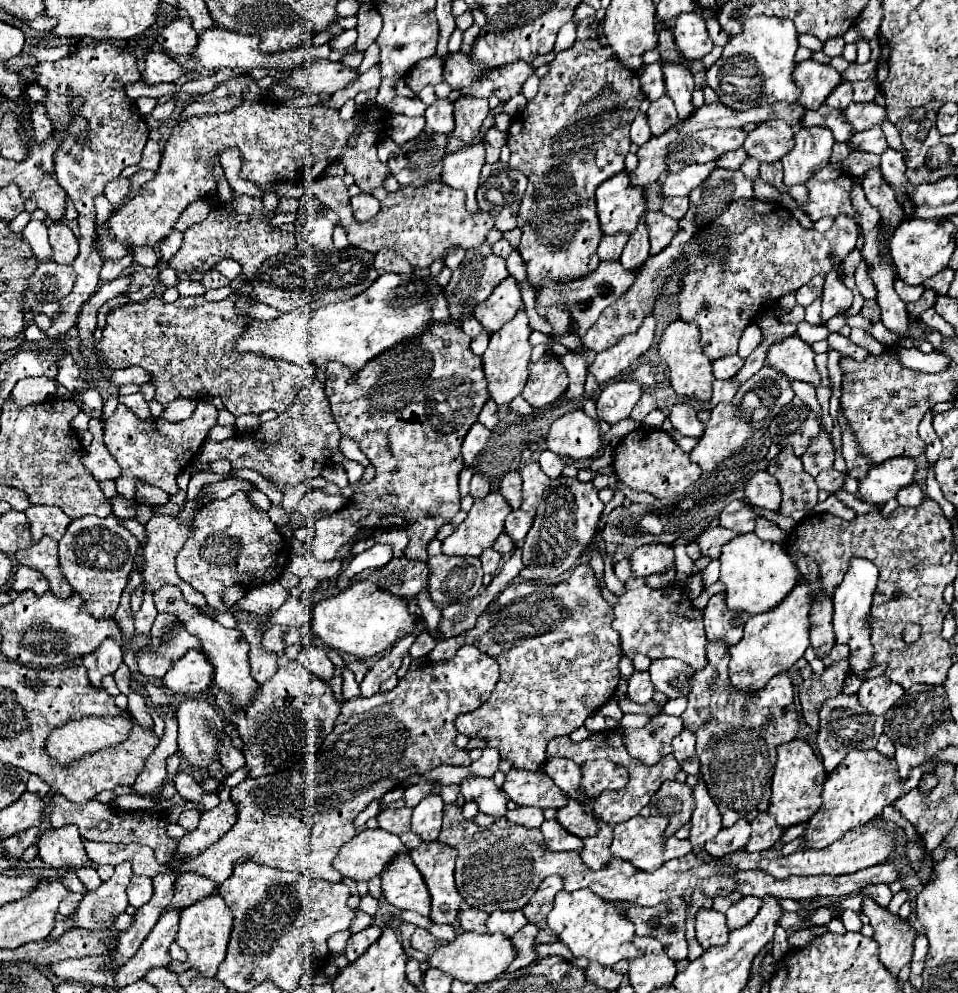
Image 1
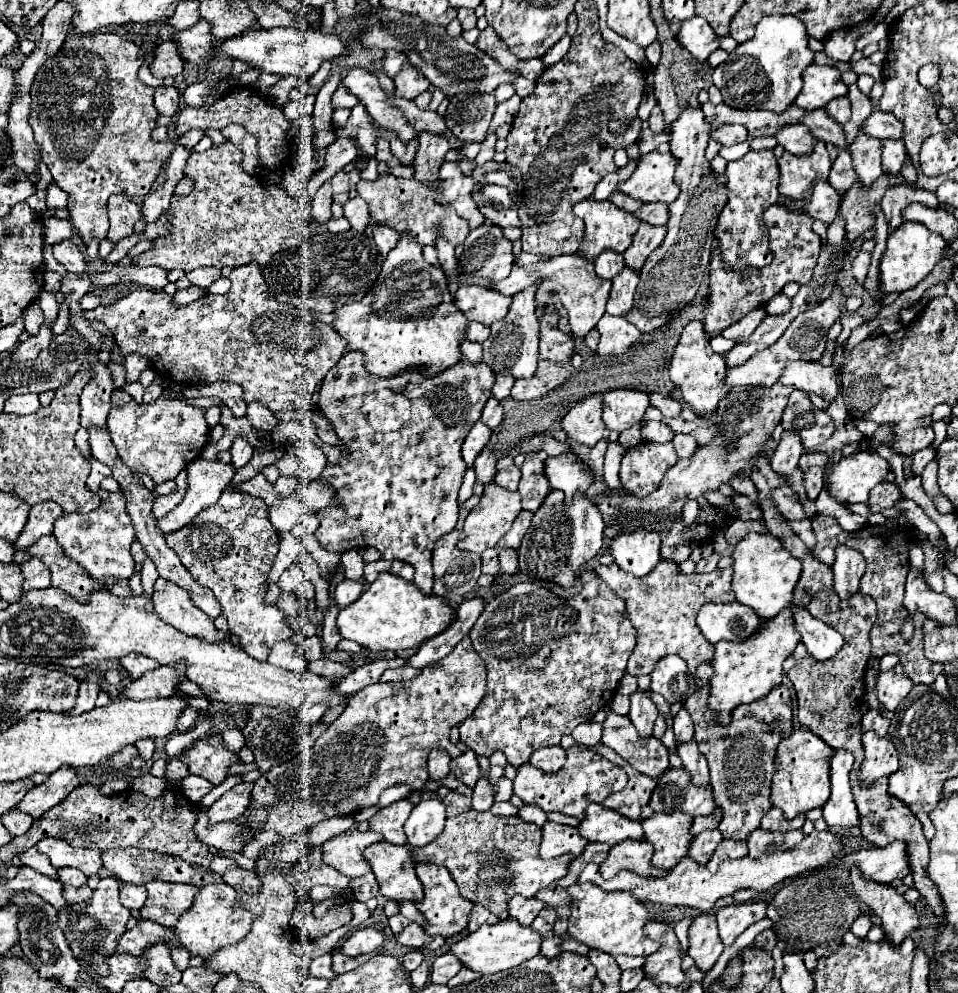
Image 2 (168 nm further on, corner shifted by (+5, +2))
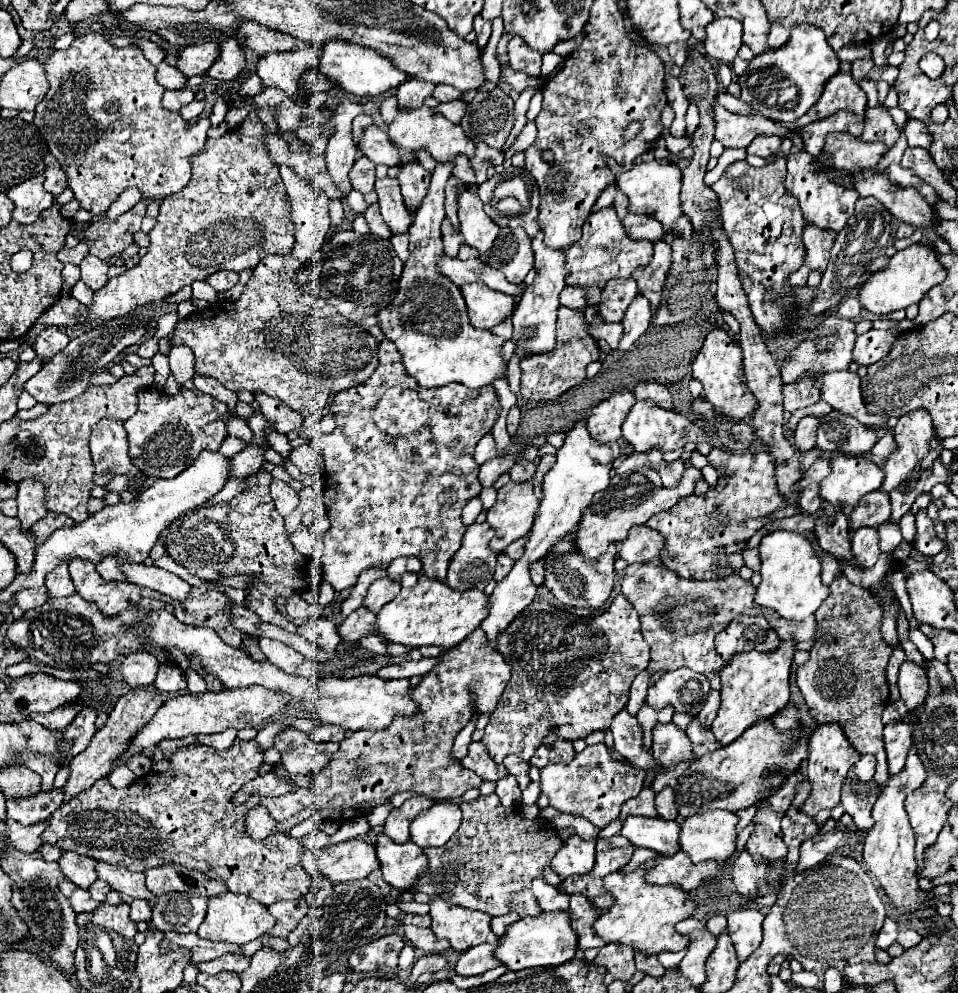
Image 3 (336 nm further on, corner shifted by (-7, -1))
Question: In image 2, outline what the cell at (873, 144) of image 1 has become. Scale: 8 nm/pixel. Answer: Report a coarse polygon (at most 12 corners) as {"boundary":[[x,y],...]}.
{"boundary":[[882,139],[884,173],[898,175],[906,159],[900,139]]}

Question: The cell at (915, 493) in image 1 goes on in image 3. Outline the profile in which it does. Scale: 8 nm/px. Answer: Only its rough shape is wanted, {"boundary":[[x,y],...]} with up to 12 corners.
{"boundary":[[868,492],[850,512],[848,526],[880,526],[890,516],[888,494]]}

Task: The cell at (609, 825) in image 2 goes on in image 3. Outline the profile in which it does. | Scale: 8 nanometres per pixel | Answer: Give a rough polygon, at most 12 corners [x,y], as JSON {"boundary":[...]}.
{"boundary":[[628,816],[634,846],[662,856],[680,852],[680,824]]}

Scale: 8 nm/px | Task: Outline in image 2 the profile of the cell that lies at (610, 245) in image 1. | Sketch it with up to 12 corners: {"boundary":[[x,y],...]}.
{"boundary":[[606,249],[596,257],[596,273],[612,279],[624,267],[624,255]]}

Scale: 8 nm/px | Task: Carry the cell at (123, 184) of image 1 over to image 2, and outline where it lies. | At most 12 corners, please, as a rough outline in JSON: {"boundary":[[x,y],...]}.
{"boundary":[[128,195],[108,199],[108,239],[116,243],[132,235],[142,219]]}

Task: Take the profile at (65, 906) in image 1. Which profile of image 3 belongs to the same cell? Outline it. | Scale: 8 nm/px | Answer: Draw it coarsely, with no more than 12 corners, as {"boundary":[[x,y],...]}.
{"boundary":[[96,880],[88,892],[94,900],[104,902],[112,886]]}

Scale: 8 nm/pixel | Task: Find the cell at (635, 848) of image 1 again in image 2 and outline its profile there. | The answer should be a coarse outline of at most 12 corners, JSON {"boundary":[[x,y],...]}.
{"boundary":[[680,811],[640,819],[652,865],[672,869],[692,841]]}

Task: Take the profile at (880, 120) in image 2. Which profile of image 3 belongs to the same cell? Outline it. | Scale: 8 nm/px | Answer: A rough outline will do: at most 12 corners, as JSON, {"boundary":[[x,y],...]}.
{"boundary":[[908,120],[904,134],[912,148],[932,144],[932,134],[920,120]]}

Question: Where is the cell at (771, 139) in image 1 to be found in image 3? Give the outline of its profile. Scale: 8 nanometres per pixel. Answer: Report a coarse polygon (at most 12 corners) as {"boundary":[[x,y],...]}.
{"boundary":[[828,136],[824,152],[836,170],[854,174],[876,166],[884,142],[856,136]]}

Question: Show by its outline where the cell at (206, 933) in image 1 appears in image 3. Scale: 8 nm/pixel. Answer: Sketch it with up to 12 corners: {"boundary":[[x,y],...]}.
{"boundary":[[244,894],[208,900],[198,936],[242,946],[276,918]]}

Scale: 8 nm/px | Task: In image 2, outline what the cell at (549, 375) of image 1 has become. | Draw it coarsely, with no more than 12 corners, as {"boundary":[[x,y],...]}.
{"boundary":[[540,317],[540,355],[532,379],[516,381],[516,401],[540,399],[574,371],[574,339]]}

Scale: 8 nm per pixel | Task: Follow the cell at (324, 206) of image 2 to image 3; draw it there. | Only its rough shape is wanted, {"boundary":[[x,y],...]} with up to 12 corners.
{"boundary":[[344,98],[330,118],[328,172],[352,190],[348,172],[360,152],[352,140],[352,120],[362,104]]}

